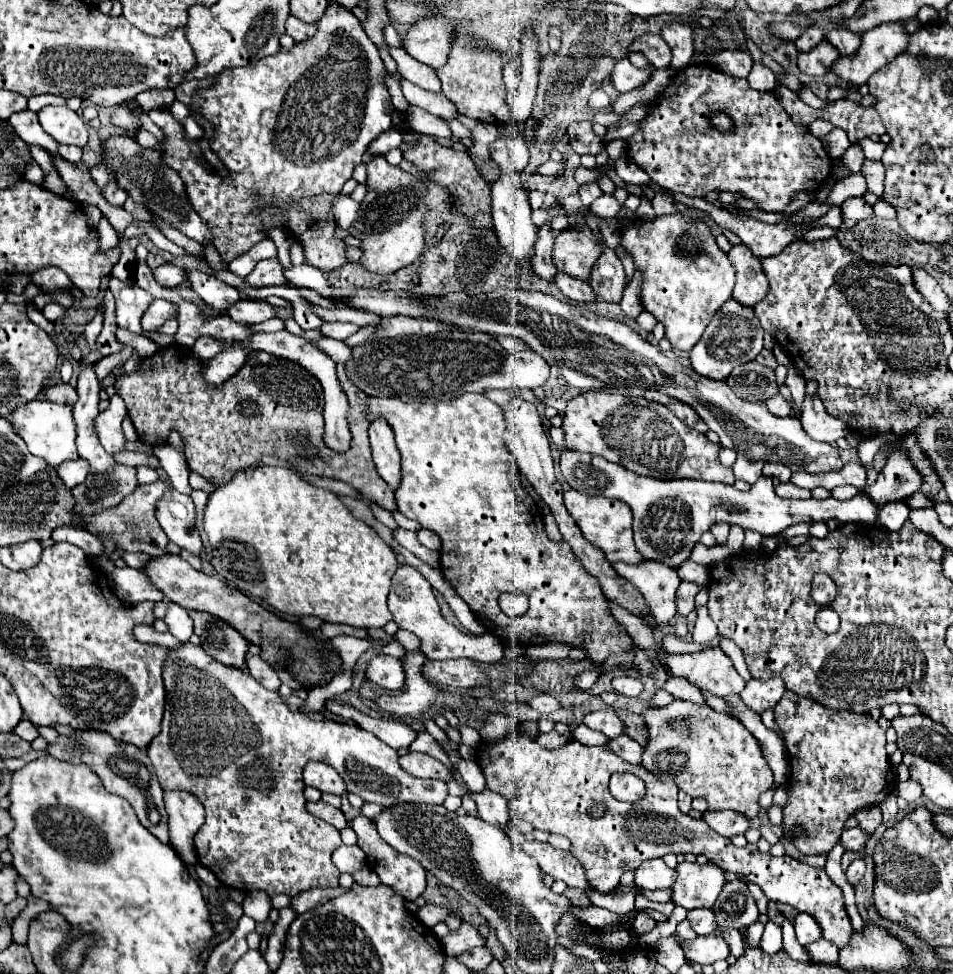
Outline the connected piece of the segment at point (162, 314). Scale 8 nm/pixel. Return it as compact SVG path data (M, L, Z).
M153 299L151 307L147 307L147 311L141 317L141 327L143 331L153 331L159 325L163 325L167 319L175 319L175 317L177 317L175 303L167 299Z

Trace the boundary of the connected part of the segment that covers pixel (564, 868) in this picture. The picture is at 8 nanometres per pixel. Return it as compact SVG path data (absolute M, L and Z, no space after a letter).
M509 823L503 829L515 843L515 847L521 847L521 851L537 859L543 873L549 873L557 881L565 881L569 887L577 887L581 891L591 889L591 885L587 883L587 875L583 873L583 867L579 867L579 861L569 851L557 851L549 843L529 841L513 823Z

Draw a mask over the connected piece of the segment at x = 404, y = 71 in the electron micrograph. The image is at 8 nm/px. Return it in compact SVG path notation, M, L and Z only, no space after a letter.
M389 47L389 53L391 57L397 61L397 69L399 73L409 79L411 83L419 85L421 89L427 89L427 91L433 91L433 93L441 93L441 83L437 79L437 73L435 69L419 63L419 61L413 61L411 55L407 55L401 47Z

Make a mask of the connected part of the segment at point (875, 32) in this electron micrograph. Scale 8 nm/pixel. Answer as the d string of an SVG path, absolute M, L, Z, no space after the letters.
M883 23L863 33L861 47L851 57L841 57L833 63L831 71L853 85L863 85L867 79L885 67L887 61L895 59L901 51L907 51L911 33L905 23Z

